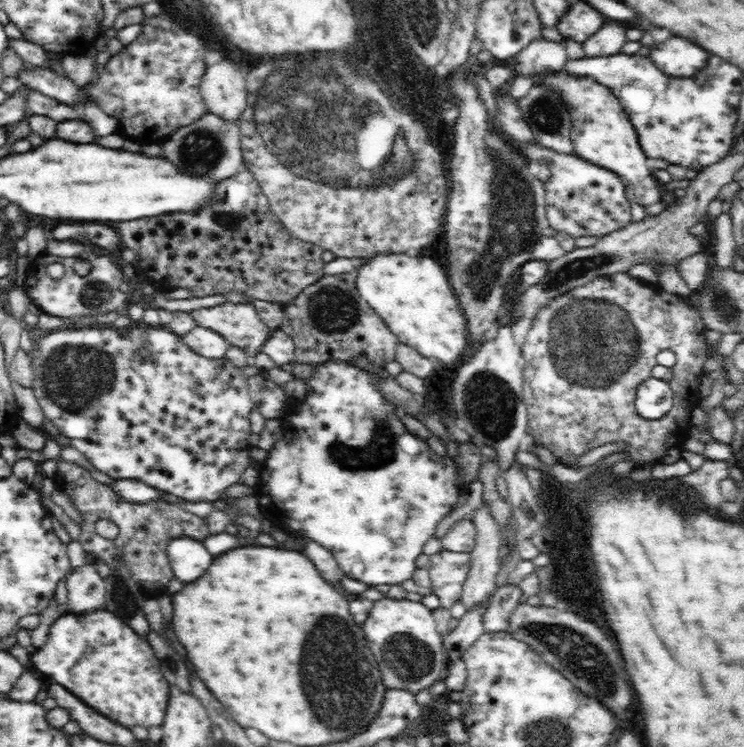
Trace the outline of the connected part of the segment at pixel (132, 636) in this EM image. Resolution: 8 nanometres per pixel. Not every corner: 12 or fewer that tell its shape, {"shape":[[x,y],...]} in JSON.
{"shape":[[105,608],[66,612],[29,668],[126,728],[162,725],[150,644]]}

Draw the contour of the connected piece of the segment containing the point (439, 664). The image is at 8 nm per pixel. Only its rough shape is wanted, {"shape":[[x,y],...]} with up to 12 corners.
{"shape":[[384,595],[364,634],[387,689],[447,678],[445,640],[421,602]]}

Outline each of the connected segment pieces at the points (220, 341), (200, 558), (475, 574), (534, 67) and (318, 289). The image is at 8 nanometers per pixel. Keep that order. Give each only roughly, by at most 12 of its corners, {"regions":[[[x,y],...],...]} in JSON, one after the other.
{"regions":[[[197,325],[181,339],[200,356],[228,357],[231,344]],[[170,539],[167,557],[174,578],[198,580],[212,564],[203,541]],[[484,503],[462,586],[466,611],[489,602],[499,585],[501,529]],[[540,36],[518,53],[514,75],[558,72],[569,59],[562,43]],[[356,271],[285,302],[296,361],[364,356],[384,367],[399,338],[359,296]]]}

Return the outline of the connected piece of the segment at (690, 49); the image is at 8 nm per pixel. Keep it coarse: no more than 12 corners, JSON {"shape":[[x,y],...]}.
{"shape":[[690,40],[656,44],[648,58],[671,77],[692,77],[711,54]]}

